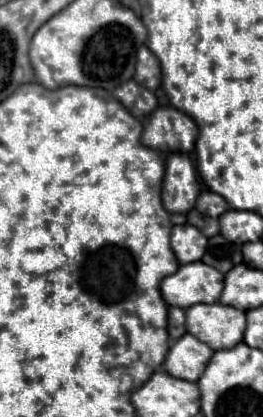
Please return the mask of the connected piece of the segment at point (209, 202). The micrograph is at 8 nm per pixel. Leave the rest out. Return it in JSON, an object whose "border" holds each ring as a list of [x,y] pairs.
{"border":[[[204,191],[204,193],[200,193],[200,197],[198,197],[196,209],[198,209],[200,213],[204,213],[204,215],[220,217],[220,215],[226,211],[226,201],[224,201],[218,193]]]}

